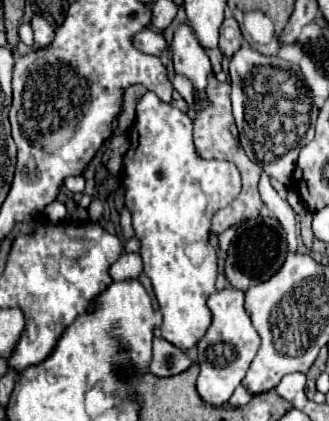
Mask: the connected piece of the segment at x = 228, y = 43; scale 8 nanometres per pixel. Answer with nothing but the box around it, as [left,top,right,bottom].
[219,16,243,58]

